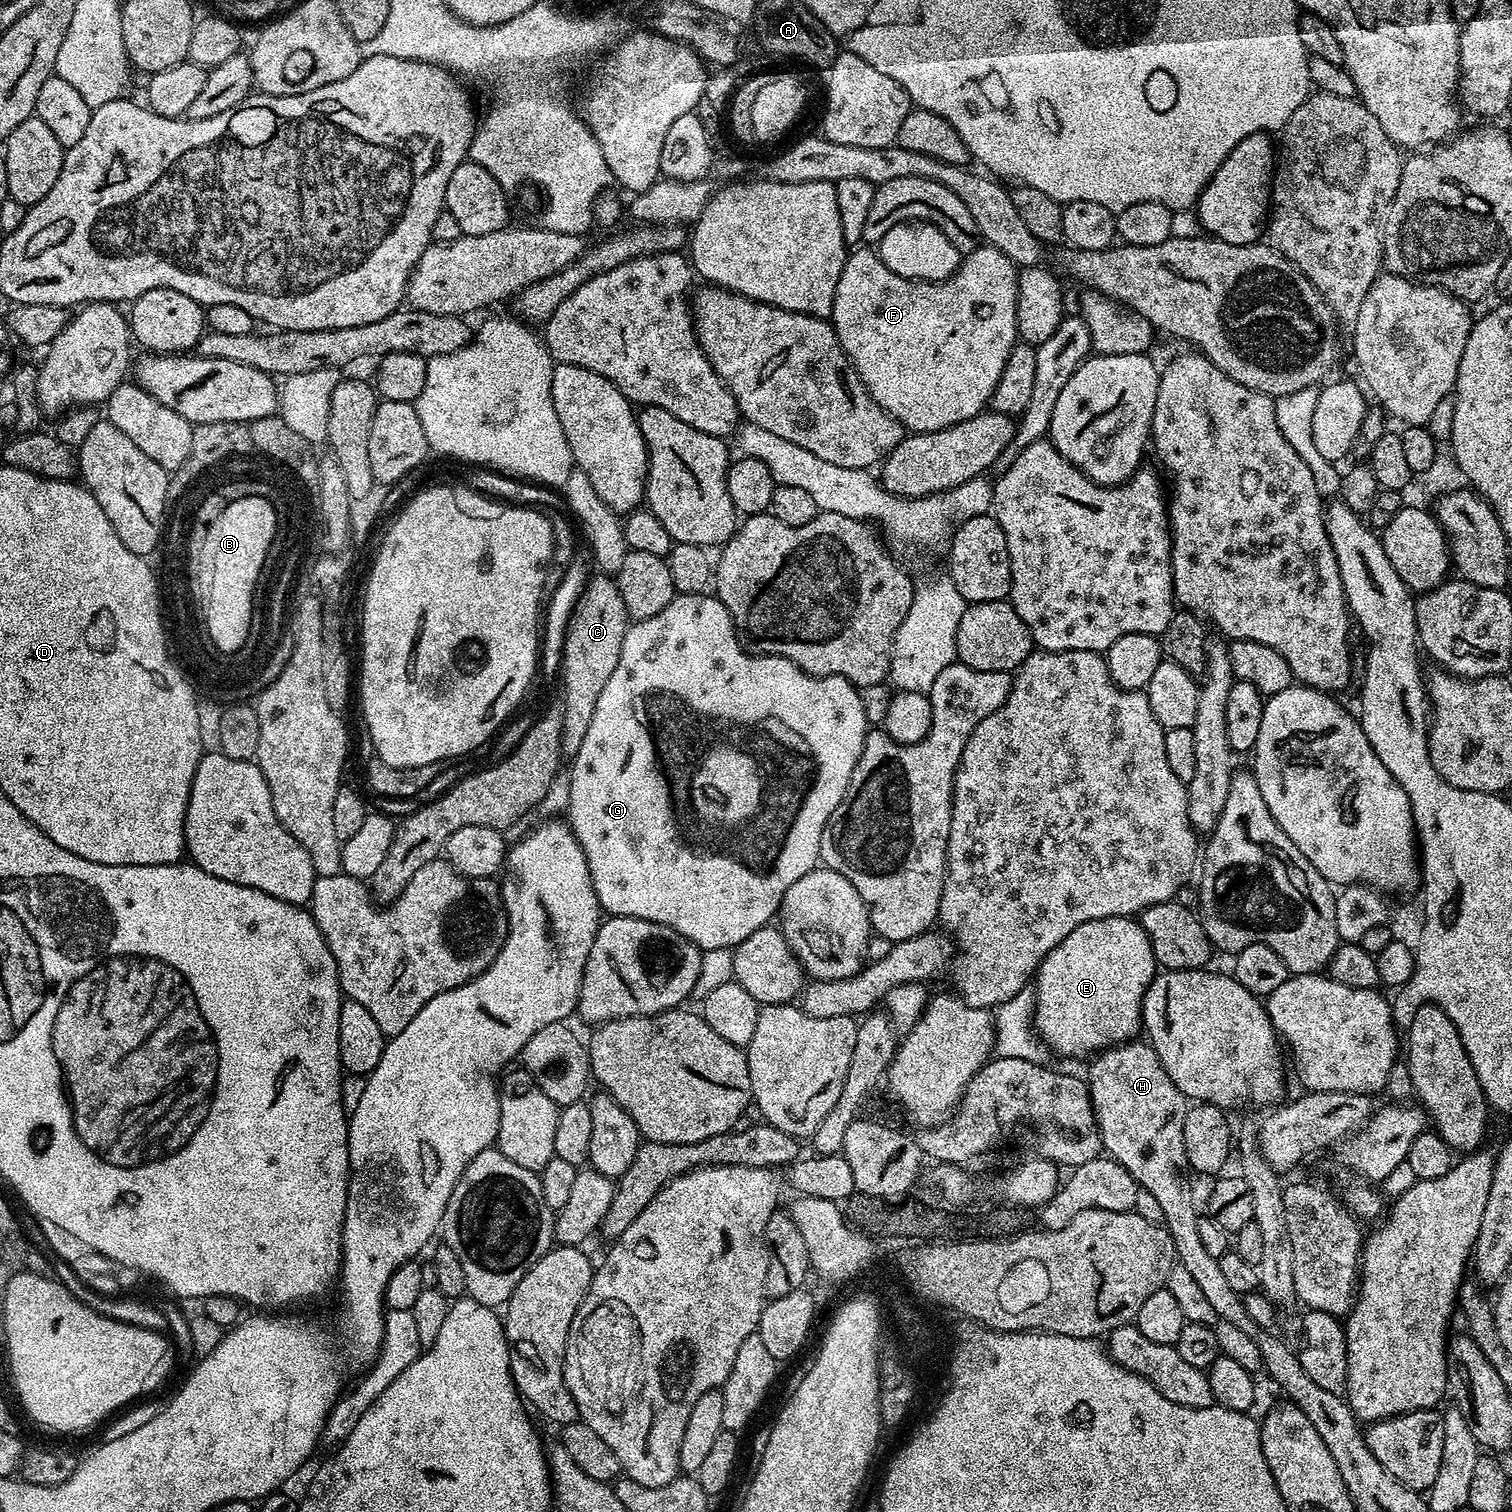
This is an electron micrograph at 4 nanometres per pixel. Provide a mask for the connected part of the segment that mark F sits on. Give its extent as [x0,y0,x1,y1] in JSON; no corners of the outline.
[830,246,1018,434]

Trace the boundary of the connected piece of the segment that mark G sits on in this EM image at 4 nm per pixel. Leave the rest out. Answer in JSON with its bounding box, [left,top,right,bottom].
[566,594,869,952]

